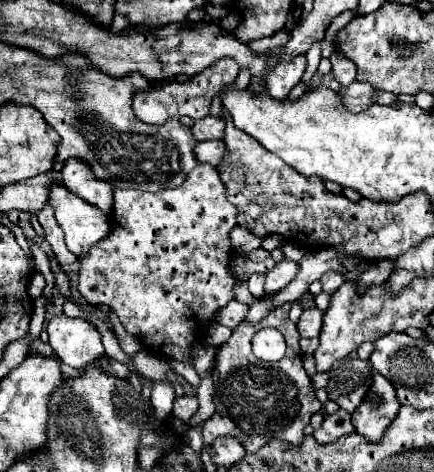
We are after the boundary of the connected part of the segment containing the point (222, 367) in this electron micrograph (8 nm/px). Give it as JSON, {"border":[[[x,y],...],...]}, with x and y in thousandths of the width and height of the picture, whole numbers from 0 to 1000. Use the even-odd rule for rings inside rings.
{"border":[[[668,644],[645,648],[622,661],[608,682],[594,686],[558,686],[544,691],[530,720],[512,729],[498,746],[498,780],[493,780],[493,856],[498,877],[470,894],[465,903],[465,936],[479,949],[502,924],[539,924],[544,932],[562,932],[571,958],[594,958],[622,932],[664,932],[673,945],[691,945],[700,928],[700,903],[714,898],[714,881],[728,877],[742,856],[733,852],[719,809],[696,780],[691,758],[691,708],[682,686],[664,674]],[[613,691],[641,695],[659,708],[659,754],[641,767],[604,767],[581,750],[581,712]]]}

